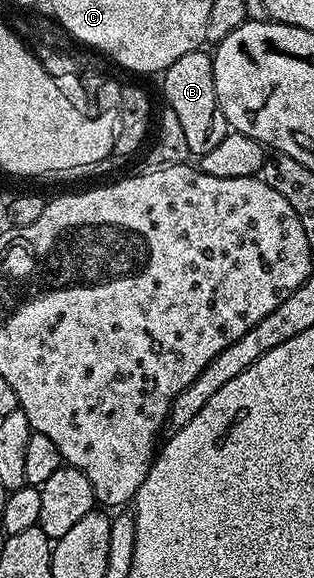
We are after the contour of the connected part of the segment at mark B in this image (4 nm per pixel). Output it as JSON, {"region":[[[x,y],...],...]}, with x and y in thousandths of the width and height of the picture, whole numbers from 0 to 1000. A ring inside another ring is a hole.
{"region":[[[653,85],[583,92],[583,99],[570,99],[570,106],[557,106],[557,112],[535,116],[510,131],[510,137],[513,157],[525,163],[522,183],[538,185],[570,201],[570,216],[580,220],[596,242],[596,258],[605,270],[637,272],[672,265],[672,258],[685,258],[685,251],[697,251],[697,244],[710,244],[710,237],[726,234],[736,225],[685,161],[675,93]]]}

